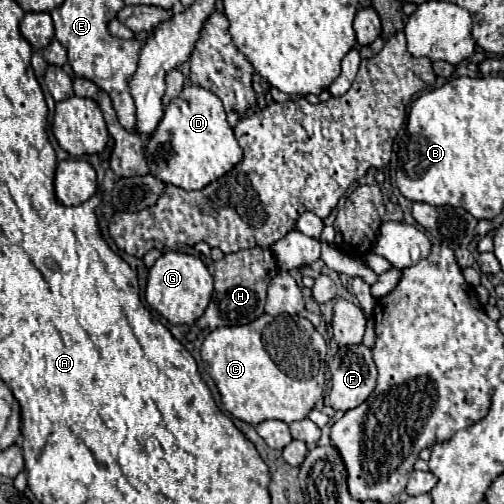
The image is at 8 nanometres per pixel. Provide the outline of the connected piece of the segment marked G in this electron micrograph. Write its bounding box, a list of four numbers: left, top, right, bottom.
[145,252,213,324]

